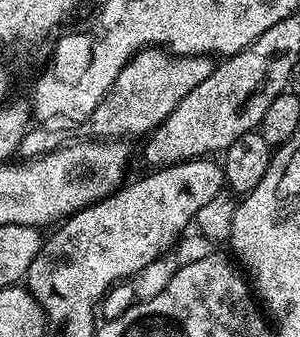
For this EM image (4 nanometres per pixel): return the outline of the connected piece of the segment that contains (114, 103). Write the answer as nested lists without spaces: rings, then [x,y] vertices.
[[[165,48],[139,50],[125,65],[123,72],[119,72],[119,76],[115,76],[115,84],[111,84],[111,88],[103,96],[103,100],[99,100],[99,106],[91,112],[91,116],[87,120],[87,126],[93,133],[90,135],[97,140],[134,140],[133,138],[139,137],[140,134],[148,135],[156,130],[158,124],[181,103],[183,96],[188,96],[194,88],[199,88],[199,84],[203,84],[203,80],[207,80],[207,76],[211,76],[214,65],[214,59],[203,54],[182,56],[171,54]]]

